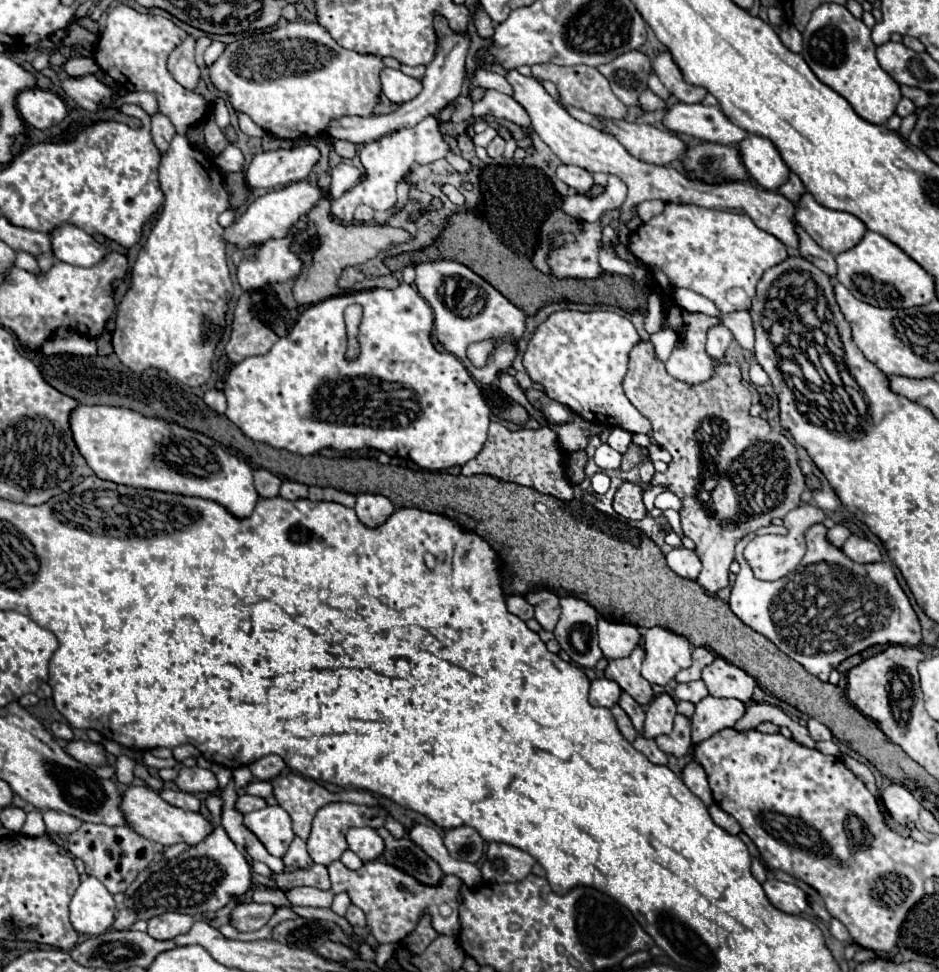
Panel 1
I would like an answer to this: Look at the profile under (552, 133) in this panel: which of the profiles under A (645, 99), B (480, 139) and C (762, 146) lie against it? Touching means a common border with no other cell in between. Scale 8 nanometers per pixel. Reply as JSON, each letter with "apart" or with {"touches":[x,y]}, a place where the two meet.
{"A":"apart","B":"apart","C":{"touches":[762,186]}}

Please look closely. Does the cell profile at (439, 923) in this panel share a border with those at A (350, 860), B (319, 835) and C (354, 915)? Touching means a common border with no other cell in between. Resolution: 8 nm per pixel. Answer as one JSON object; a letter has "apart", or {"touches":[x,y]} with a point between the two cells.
{"A":{"touches":[348,867]},"B":{"touches":[332,862]},"C":{"touches":[362,911]}}

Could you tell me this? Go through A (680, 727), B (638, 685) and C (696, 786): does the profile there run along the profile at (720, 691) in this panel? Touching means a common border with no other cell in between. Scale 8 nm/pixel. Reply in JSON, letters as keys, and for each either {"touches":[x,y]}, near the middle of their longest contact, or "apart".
{"A":"apart","B":"apart","C":"apart"}

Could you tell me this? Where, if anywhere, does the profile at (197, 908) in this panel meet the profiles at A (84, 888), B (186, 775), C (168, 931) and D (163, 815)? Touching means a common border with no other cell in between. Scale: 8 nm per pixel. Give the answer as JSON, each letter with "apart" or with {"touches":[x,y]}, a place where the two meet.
{"A":{"touches":[114,917]},"B":{"touches":[217,781]},"C":{"touches":[172,912]},"D":{"touches":[205,837]}}

